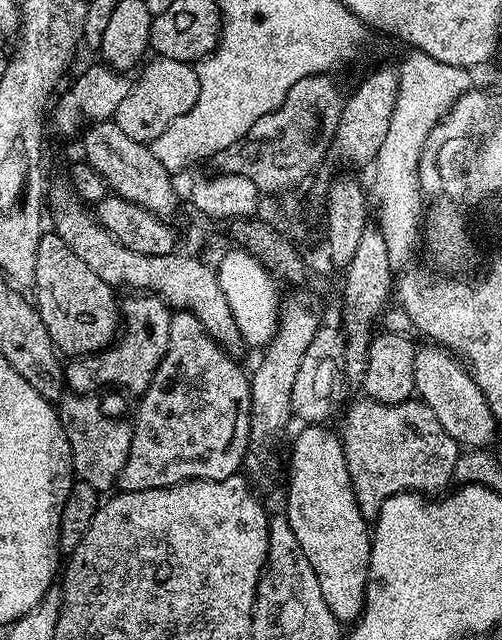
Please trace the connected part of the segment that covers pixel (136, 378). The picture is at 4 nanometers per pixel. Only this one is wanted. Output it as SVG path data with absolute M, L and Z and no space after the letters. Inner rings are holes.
M130 294L120 304L120 335L114 343L92 356L71 359L64 368L64 384L71 393L86 394L89 388L102 388L111 384L114 388L127 388L141 394L152 382L164 354L168 350L170 317L169 304L153 294Z

